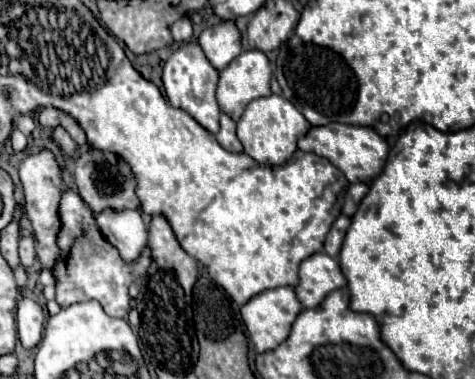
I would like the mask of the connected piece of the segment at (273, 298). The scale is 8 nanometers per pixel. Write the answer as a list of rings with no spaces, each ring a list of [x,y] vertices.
[[[285,286],[285,288],[275,288],[275,290],[265,290],[261,294],[257,294],[255,298],[251,298],[245,306],[241,306],[241,316],[243,322],[249,330],[249,336],[257,348],[257,352],[269,352],[273,348],[277,348],[277,344],[285,342],[285,336],[289,336],[289,328],[293,324],[293,320],[299,316],[301,312],[301,302],[297,300],[297,294],[293,292],[293,288]]]

